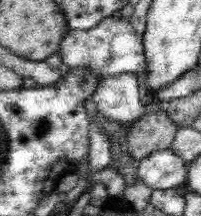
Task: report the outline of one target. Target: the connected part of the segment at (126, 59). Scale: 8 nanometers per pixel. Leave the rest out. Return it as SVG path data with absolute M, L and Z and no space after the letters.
M107 17L89 30L68 28L58 52L65 70L74 71L87 65L91 71L95 71L101 77L101 80L125 73L142 72L146 76L149 74L142 35L132 27L130 19L124 17Z

